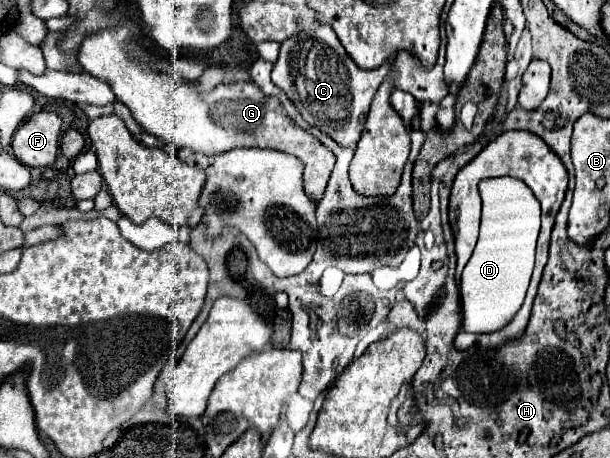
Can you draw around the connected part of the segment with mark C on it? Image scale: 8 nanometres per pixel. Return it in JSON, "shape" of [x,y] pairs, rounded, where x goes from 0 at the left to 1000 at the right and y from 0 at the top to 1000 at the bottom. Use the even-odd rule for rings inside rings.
{"shape":[[[523,57],[513,70],[490,70],[461,96],[444,175],[470,205],[503,271],[543,297],[556,319],[582,323],[595,288],[608,218],[638,153],[638,135],[628,135],[615,153],[589,148],[559,100],[549,66],[543,57]]]}

